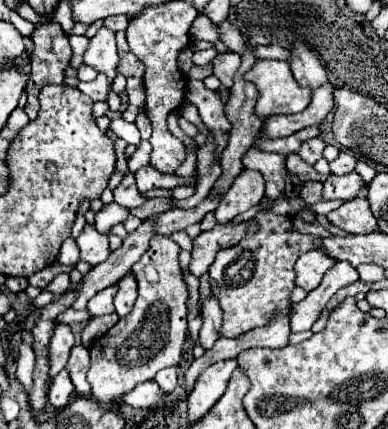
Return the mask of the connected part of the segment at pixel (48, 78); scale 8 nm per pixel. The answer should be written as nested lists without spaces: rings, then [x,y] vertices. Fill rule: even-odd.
[[[55,21],[37,23],[35,31],[31,33],[31,41],[31,75],[25,87],[29,99],[25,111],[29,119],[35,119],[39,113],[37,95],[45,85],[63,83],[65,67],[71,61],[71,47],[61,25]]]

